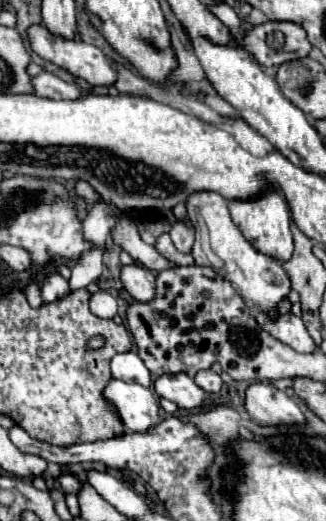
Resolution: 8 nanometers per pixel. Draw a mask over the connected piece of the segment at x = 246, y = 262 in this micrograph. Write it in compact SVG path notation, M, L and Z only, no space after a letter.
M197 192L191 194L187 200L189 220L195 228L195 244L193 244L193 258L199 266L211 266L223 278L227 278L245 300L253 300L261 310L269 312L271 316L277 314L277 302L283 300L289 290L291 282L287 272L277 260L271 260L259 254L241 234L241 230L233 224L227 208L227 200L215 192Z

